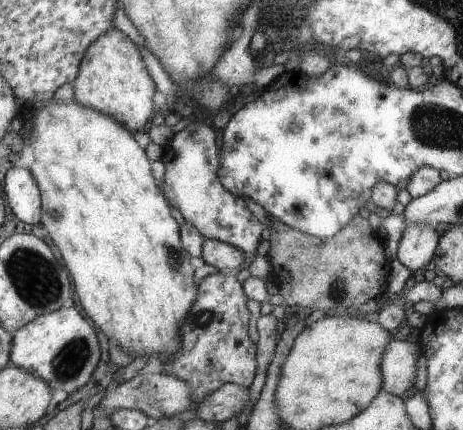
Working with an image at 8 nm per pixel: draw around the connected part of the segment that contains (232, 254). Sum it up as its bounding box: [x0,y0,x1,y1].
[201,239,245,272]

